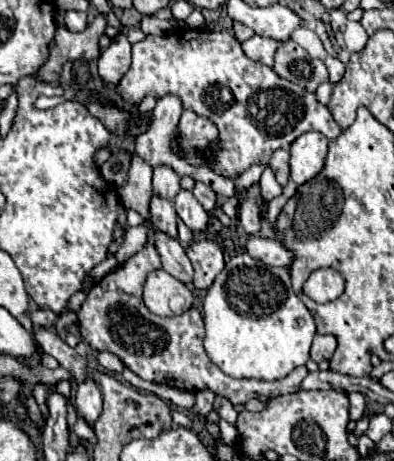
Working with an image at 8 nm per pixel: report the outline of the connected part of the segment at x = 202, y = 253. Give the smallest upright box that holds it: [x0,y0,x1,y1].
[186,239,224,291]

